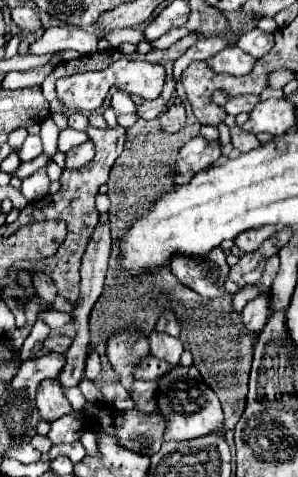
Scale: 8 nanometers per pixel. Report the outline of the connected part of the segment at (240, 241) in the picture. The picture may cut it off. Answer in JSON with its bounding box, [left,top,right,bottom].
[234,227,278,253]

